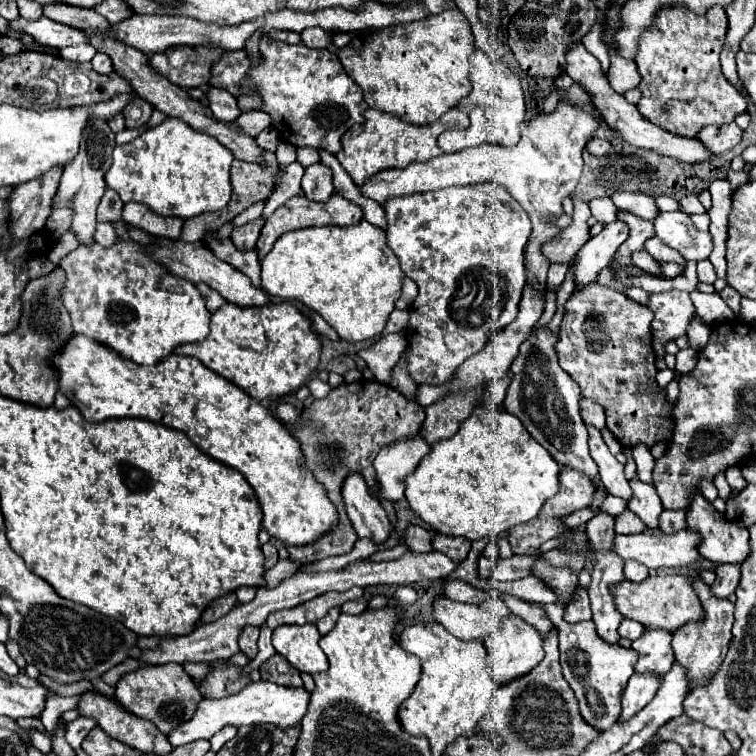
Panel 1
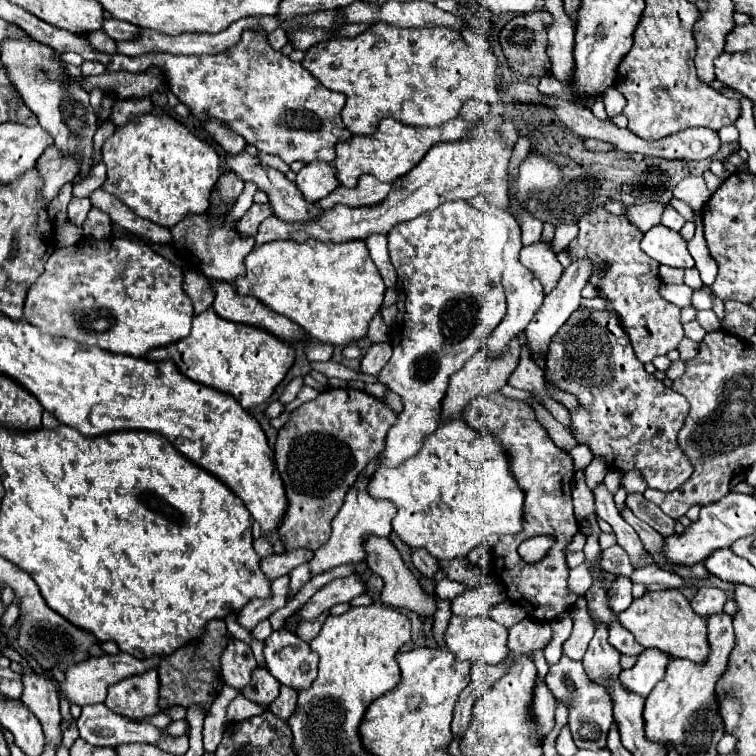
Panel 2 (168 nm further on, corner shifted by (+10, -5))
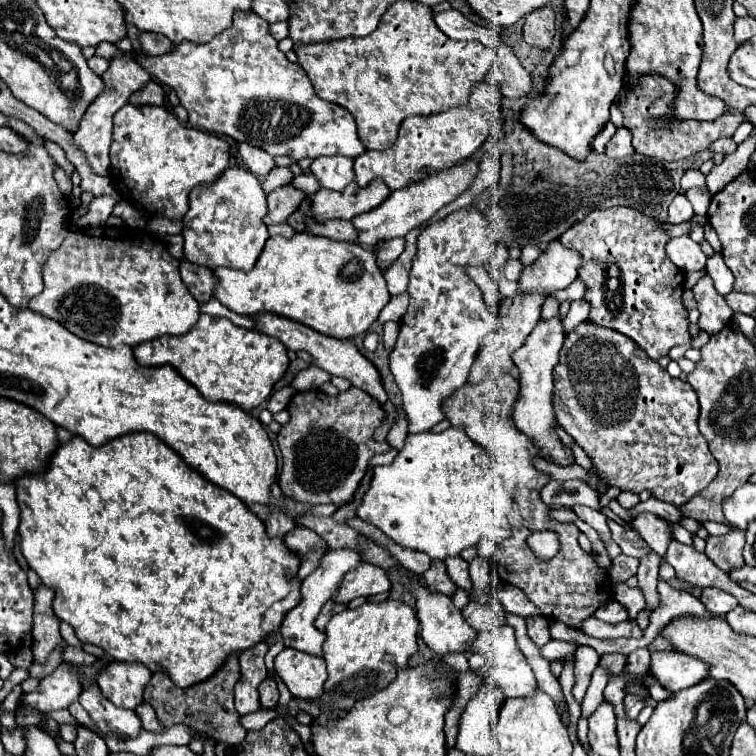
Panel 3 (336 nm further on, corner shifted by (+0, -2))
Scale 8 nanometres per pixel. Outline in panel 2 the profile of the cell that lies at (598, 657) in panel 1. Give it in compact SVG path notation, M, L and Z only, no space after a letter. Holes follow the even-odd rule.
M562 656L560 662L550 666L550 672L546 676L546 684L550 692L568 706L568 726L572 730L574 742L578 748L602 748L606 744L608 730L614 724L614 702L610 696L610 690L602 684L588 678L584 664L580 660L572 660L568 656Z

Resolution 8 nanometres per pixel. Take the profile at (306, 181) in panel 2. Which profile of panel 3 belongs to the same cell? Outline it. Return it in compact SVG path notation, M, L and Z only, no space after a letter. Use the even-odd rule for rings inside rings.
M318 157L312 161L310 171L314 177L320 181L322 187L342 191L352 179L354 179L354 169L352 169L352 159L350 157Z

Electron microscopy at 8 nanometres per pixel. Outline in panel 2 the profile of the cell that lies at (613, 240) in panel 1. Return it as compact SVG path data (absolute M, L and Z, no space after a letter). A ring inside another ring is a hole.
M586 258L586 260L576 260L576 262L572 262L572 264L562 272L562 276L560 276L556 288L554 288L550 294L544 296L544 304L540 306L540 310L538 310L536 316L534 316L534 320L532 320L532 322L528 324L528 328L526 328L530 352L538 352L538 350L546 352L546 348L548 348L552 336L554 336L554 334L560 330L560 326L570 318L570 314L580 308L580 302L582 302L580 292L582 292L582 288L588 284L590 276L592 276L592 260L588 260L588 258Z

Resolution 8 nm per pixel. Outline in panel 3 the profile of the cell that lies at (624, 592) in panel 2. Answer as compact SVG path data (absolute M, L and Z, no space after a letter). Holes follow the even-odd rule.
M612 599L610 603L602 605L602 609L598 609L598 611L594 613L594 617L596 617L596 619L600 619L600 621L604 621L604 623L616 625L616 623L626 621L626 619L628 619L628 613L626 613L626 609L624 609L618 601L614 601L614 599Z

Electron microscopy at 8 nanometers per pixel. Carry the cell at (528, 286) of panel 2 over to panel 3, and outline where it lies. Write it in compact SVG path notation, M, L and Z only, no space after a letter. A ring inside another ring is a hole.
M558 239L550 241L546 253L538 261L522 271L518 281L520 293L554 293L568 287L582 265L582 255L576 249L564 247Z

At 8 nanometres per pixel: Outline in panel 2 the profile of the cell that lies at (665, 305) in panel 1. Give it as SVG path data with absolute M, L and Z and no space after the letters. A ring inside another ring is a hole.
M596 208L584 214L578 226L580 234L576 240L570 242L570 256L572 260L586 256L594 260L594 272L590 276L590 282L596 284L600 294L610 300L608 310L620 316L638 360L646 364L652 362L656 356L674 350L684 338L680 308L658 294L658 264L640 248L642 232L632 226L626 216L614 216L604 208Z

